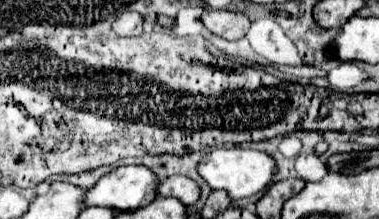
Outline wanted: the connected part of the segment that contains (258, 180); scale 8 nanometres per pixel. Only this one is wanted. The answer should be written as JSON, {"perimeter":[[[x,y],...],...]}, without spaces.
{"perimeter":[[[241,147],[215,149],[207,153],[197,165],[197,173],[207,181],[207,185],[211,189],[227,191],[229,199],[233,201],[265,191],[273,179],[273,171],[275,171],[275,161],[267,153],[255,151],[255,149],[241,149]]]}

